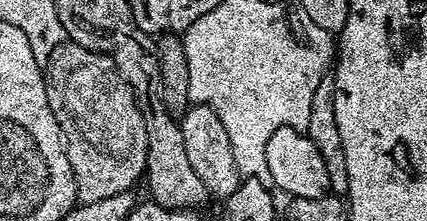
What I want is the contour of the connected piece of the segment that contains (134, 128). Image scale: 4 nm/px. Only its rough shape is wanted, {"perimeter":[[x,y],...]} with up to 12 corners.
{"perimeter":[[108,54],[45,58],[80,203],[147,168],[141,108]]}

